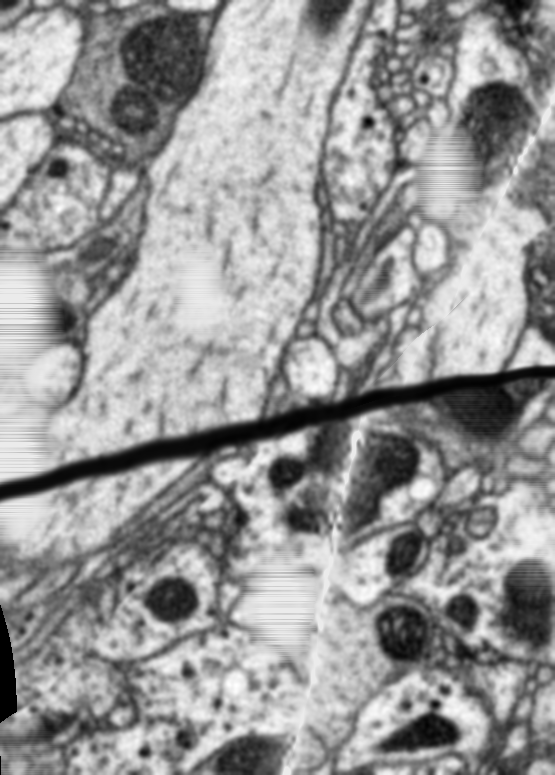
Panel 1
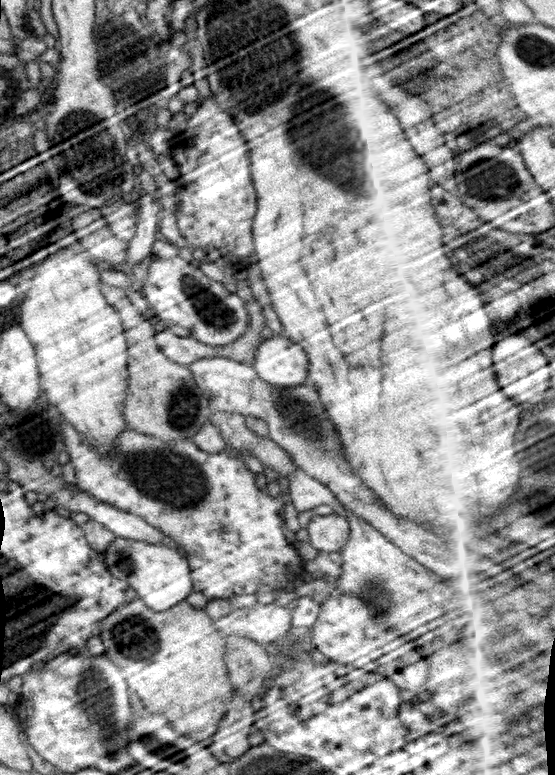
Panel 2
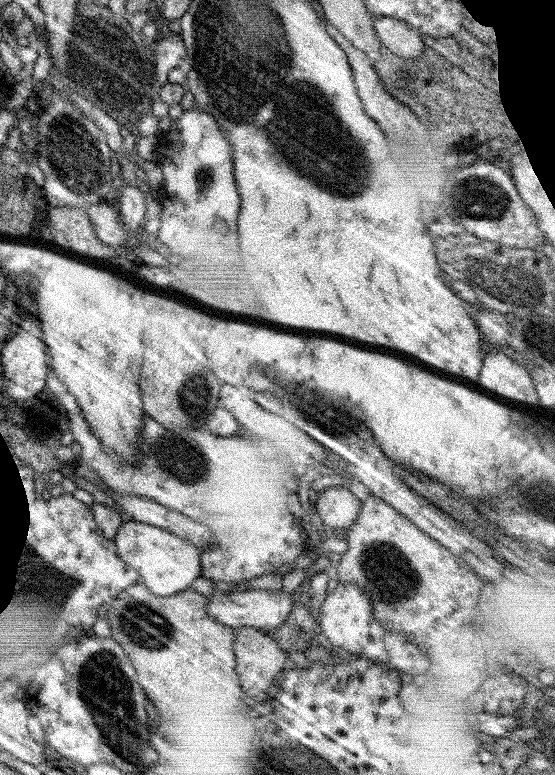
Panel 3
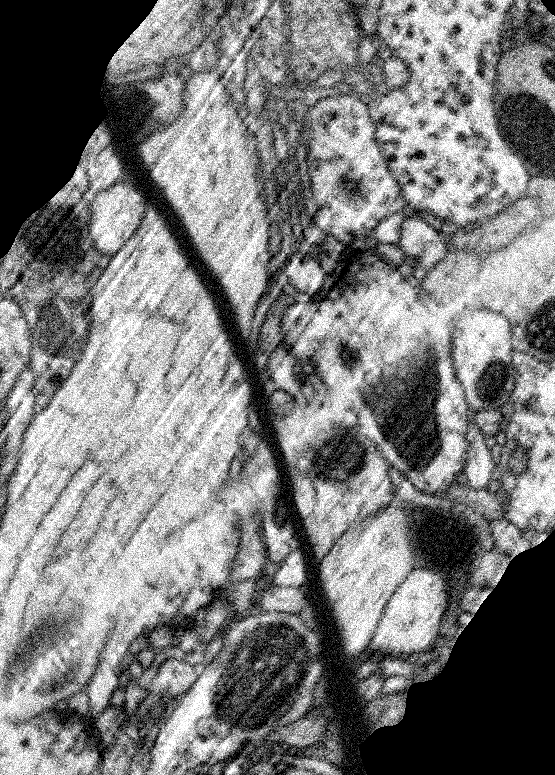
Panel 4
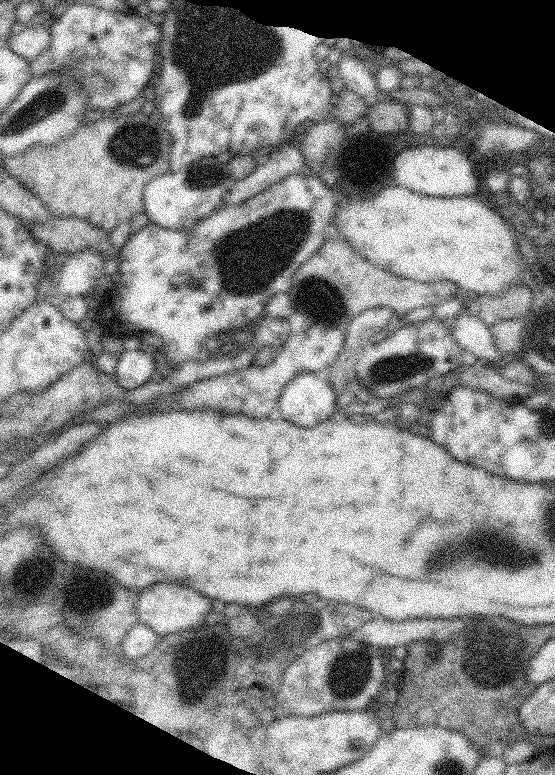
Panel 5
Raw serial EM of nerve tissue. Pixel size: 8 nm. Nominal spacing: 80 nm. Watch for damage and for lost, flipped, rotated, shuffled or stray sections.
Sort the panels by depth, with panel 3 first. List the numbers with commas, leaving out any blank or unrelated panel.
3, 2, 5, 4, 1

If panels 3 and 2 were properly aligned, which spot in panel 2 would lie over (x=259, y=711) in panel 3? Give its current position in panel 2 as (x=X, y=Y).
(x=251, y=721)

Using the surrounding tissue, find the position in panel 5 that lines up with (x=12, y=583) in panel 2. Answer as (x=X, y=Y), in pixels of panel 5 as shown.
(x=242, y=64)

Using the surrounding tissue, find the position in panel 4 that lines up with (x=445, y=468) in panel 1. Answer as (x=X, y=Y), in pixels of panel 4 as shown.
(x=454, y=472)

